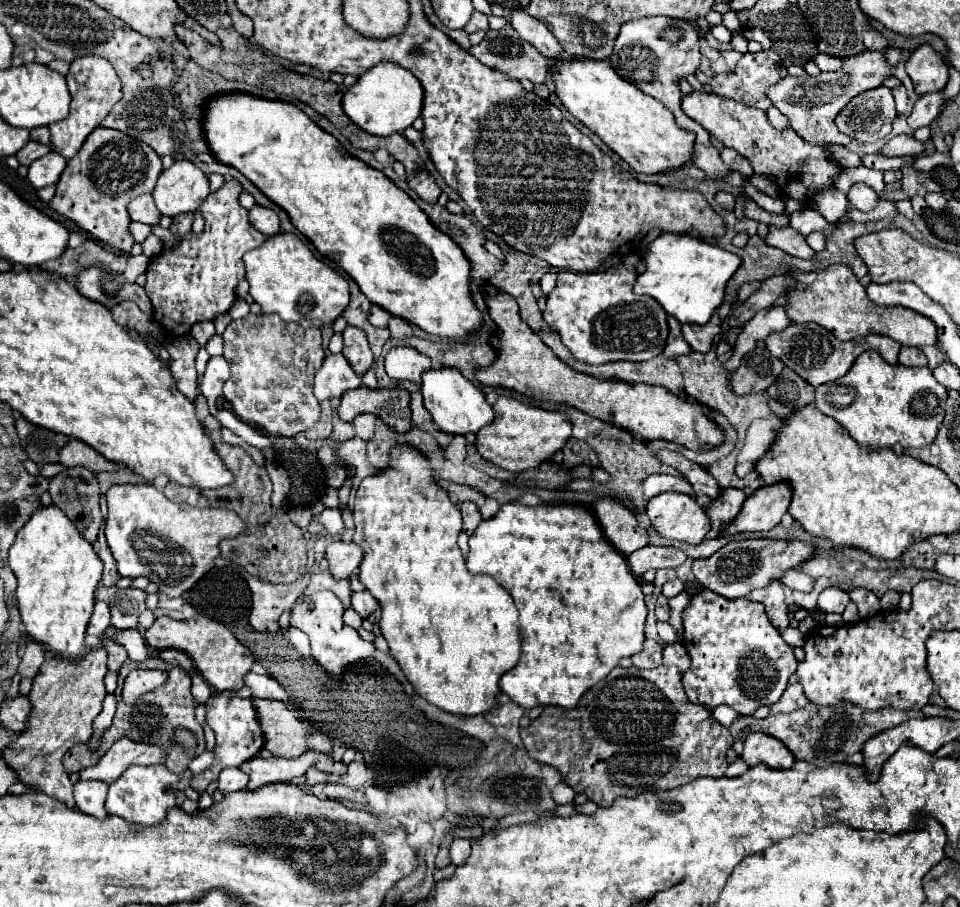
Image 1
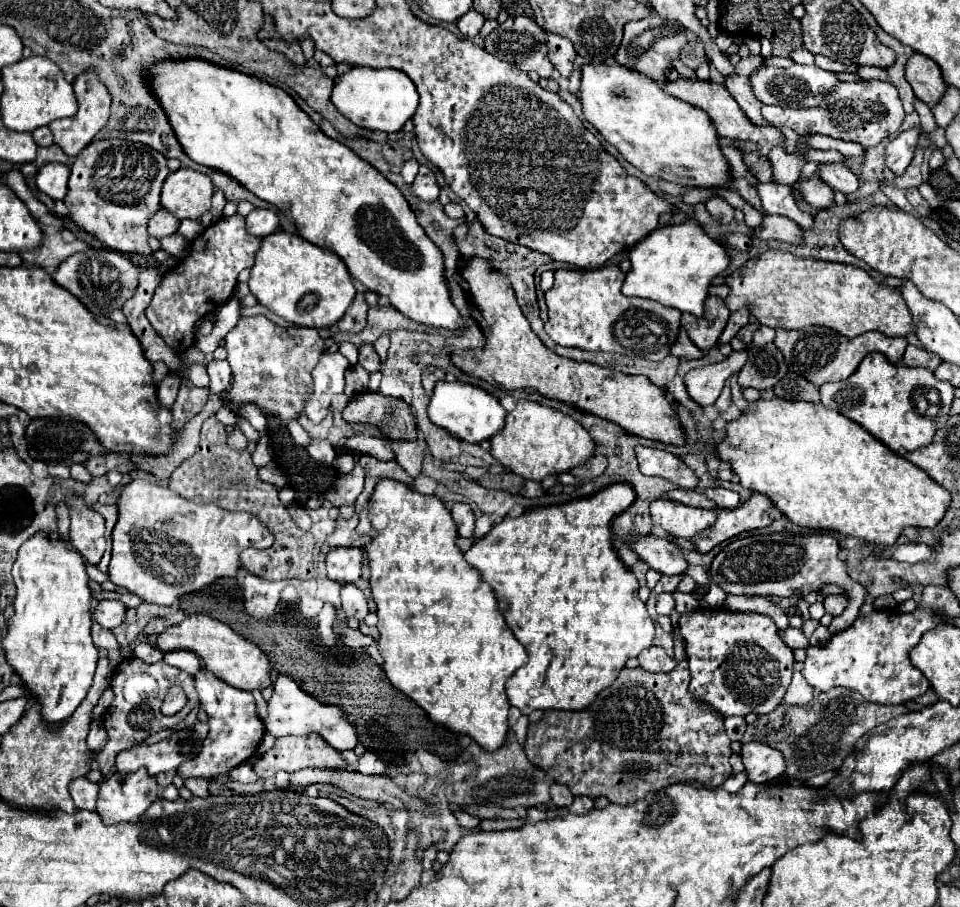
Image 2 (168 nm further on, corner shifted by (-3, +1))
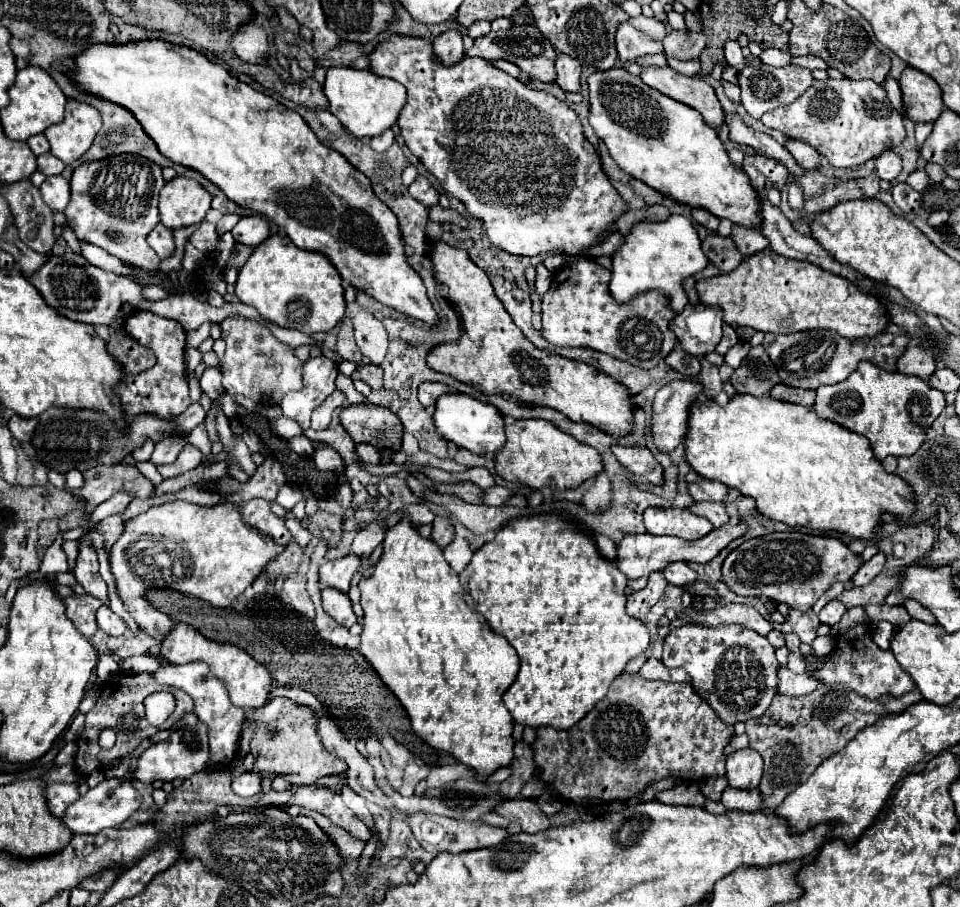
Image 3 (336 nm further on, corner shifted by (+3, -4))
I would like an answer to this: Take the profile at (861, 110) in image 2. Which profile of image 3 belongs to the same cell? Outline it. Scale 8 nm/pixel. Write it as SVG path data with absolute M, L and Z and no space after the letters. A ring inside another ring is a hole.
M854 79L814 81L798 101L764 113L762 123L788 137L804 139L824 155L832 167L844 169L858 167L878 157L882 151L900 145L906 137L904 117L890 107L886 91L874 81Z

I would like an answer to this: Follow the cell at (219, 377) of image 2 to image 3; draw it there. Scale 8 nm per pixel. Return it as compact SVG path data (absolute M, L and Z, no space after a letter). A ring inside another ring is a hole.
M210 367L210 369L206 369L204 375L202 375L202 379L200 379L200 387L202 387L202 391L204 391L212 401L216 401L220 393L224 393L220 379L222 379L222 373L220 373L218 367Z

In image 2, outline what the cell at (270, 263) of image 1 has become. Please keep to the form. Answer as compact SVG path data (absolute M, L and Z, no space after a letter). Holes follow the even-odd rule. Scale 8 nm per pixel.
M284 230L262 238L248 286L258 302L270 312L296 326L308 328L328 328L336 324L356 294L346 264L334 252L318 248L308 240Z

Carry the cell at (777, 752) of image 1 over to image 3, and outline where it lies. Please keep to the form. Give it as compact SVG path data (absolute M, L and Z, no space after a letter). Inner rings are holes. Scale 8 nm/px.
M738 749L726 759L728 787L754 789L762 777L762 757L754 749Z

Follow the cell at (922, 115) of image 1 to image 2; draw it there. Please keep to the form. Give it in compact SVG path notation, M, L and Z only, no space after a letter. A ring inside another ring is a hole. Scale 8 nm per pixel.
M918 126L914 128L908 128L904 132L900 132L886 148L886 166L896 174L904 174L906 166L910 164L912 156L914 156L914 150L918 146L918 138L920 138L922 130Z

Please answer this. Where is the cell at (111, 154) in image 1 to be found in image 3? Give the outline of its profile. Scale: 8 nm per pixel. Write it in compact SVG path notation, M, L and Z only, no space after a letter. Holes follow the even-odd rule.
M114 155L114 157L102 159L102 161L82 163L72 173L72 181L70 181L72 197L70 197L70 203L64 211L64 215L68 219L68 225L74 229L76 237L80 241L102 247L104 251L108 251L110 255L122 259L124 263L128 263L132 267L158 271L160 259L158 259L158 255L154 255L154 251L146 243L146 235L160 223L158 193L160 193L162 185L164 185L162 169L156 163L152 163L150 159L144 159L140 155Z

